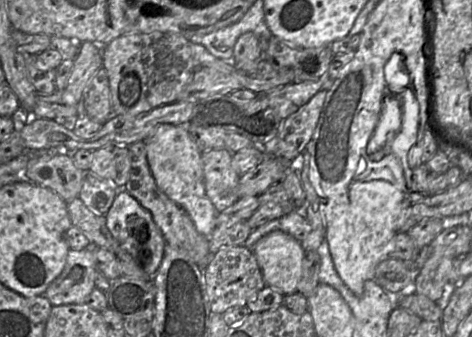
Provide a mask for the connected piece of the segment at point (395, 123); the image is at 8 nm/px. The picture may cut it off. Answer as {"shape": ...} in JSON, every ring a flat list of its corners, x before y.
{"shape":[[386,95,373,136,367,146,367,157,380,151,386,142,400,129,402,123,402,109,397,97]]}

